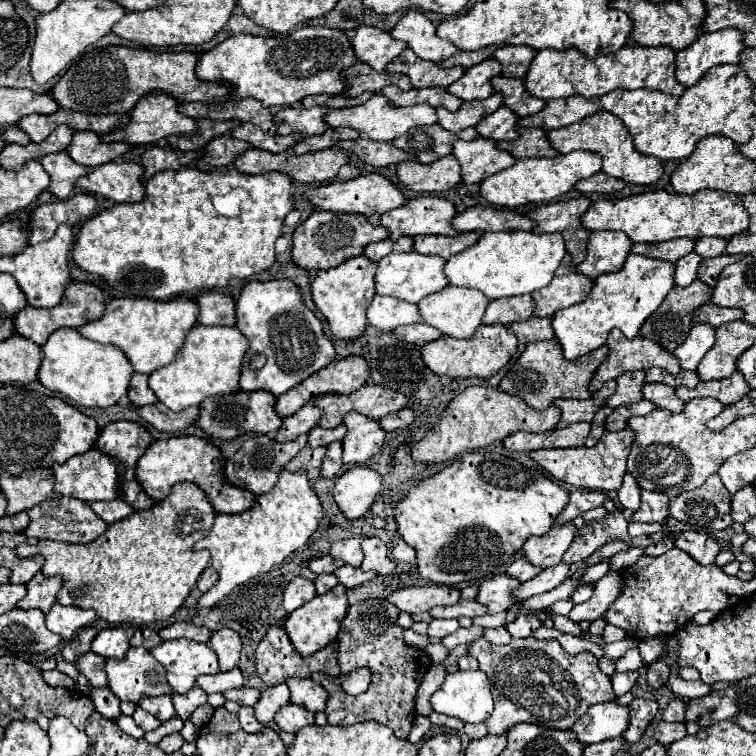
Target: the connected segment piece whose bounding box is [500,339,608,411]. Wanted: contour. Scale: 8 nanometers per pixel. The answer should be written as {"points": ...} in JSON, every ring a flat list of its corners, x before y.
{"points":[[556,339,552,341,538,341,526,345,524,353,518,357,518,361,510,367,510,371,502,377,500,389,508,395,516,395,528,403,528,407,536,411,544,411,554,399,588,399,592,395,588,391,588,383,598,369,600,361,608,355,608,347,602,345,600,349,594,349,592,353,586,353,574,361,564,359,562,347]]}

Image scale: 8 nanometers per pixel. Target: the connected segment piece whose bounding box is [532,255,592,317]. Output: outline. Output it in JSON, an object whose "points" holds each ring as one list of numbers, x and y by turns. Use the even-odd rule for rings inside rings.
{"points":[[570,255,564,257,564,263,556,269,554,279,540,291,532,293,536,303,536,317,552,317,556,311,566,309,570,305,582,303,592,289,592,279,576,273,574,265,570,263]]}

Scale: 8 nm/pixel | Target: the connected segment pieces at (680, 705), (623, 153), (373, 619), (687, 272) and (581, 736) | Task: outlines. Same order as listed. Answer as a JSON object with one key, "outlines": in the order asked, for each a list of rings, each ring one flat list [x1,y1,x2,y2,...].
{"outlines":[[[676,697,676,699,672,699,672,701,668,703,668,707,664,709,662,719,664,719,664,721,684,721,684,709,686,709,686,703,684,703,680,697]],[[604,109,596,111,594,115,584,117,580,123,572,123,568,127,546,131,546,135,548,135,550,147,556,149,558,153,570,153,570,151,582,149,582,151,592,151,592,153,602,155,602,171,610,177,636,183,636,185,652,185,662,175,662,161,636,153,634,143,624,123,620,123,620,119,616,119,612,113]],[[366,599,352,607,348,607,348,613,342,621,342,629,338,633,340,643,340,673,348,673,360,667,366,667,372,671,372,681,366,693,350,697,340,687,338,677,330,677,324,673,312,673,312,681,320,683,328,691,328,703,326,703,326,717,330,725,354,725,360,721,378,721,388,725,396,737,406,739,414,717,414,697,418,691,418,685,424,677,424,673,430,667,430,659,424,651,416,647,408,647,402,639,402,629,396,625,398,609,392,607,386,599]],[[688,253,688,255,684,255,682,259,678,259,678,261,676,261,674,283,680,285,680,287,690,285,690,283,696,279,696,271,698,271,700,261,702,261,702,257,696,255,696,253]],[[616,701,596,703,596,707,590,707,570,729,584,745,600,743,604,739,620,737,628,727,628,715,628,707]]]}

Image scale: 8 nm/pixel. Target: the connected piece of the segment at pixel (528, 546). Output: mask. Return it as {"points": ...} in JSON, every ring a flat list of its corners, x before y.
{"points":[[564,523,564,525,554,525,548,533,544,535,534,535,528,537,522,551,526,559,536,565,536,567,552,567,562,561,564,553,568,551,574,535,576,535,576,525,574,523]]}

